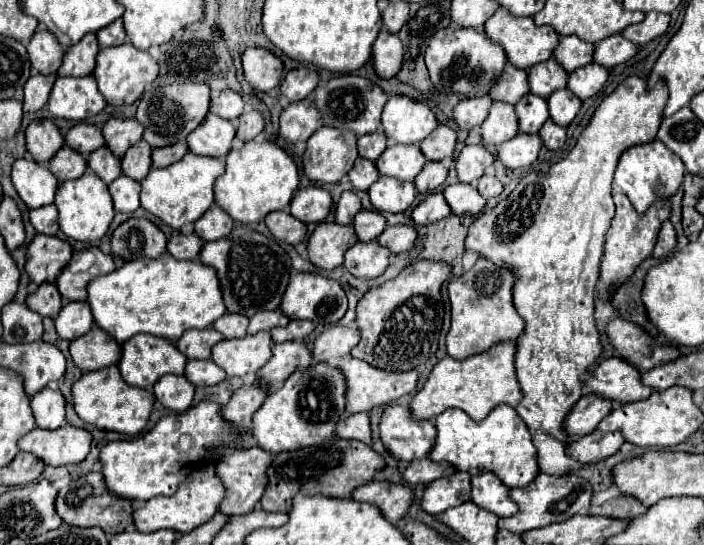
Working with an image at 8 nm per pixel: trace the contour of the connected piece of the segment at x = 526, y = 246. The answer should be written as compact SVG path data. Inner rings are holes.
M637 75L627 77L607 99L601 101L591 123L581 133L575 149L571 149L565 159L551 165L547 175L527 173L519 181L515 191L507 197L507 201L501 199L489 213L479 215L471 223L465 239L465 251L473 251L483 259L493 261L495 265L505 265L515 275L513 305L525 321L525 329L515 341L515 367L519 387L523 391L523 397L515 411L531 431L549 433L563 443L571 441L571 437L563 431L563 421L567 417L565 413L569 413L571 407L581 399L581 375L601 355L593 309L595 285L599 279L599 261L603 257L605 235L615 213L611 199L613 173L623 151L655 141L665 103L667 87L663 83L657 83L651 91L647 91L647 79Z

